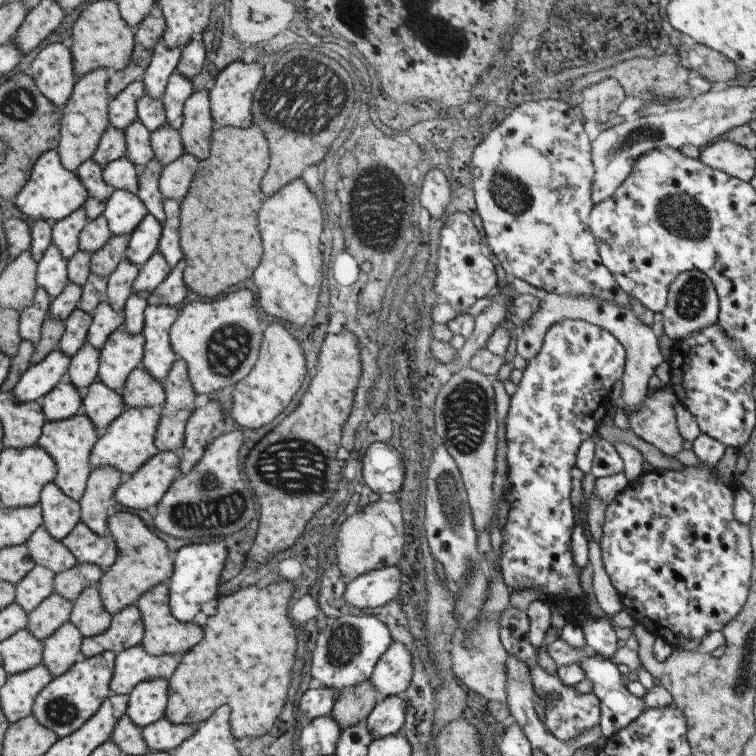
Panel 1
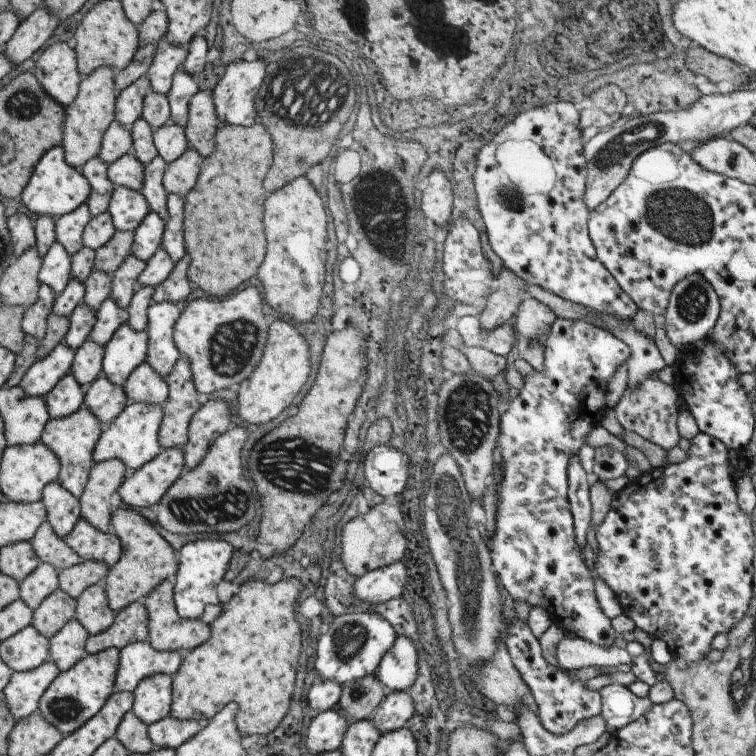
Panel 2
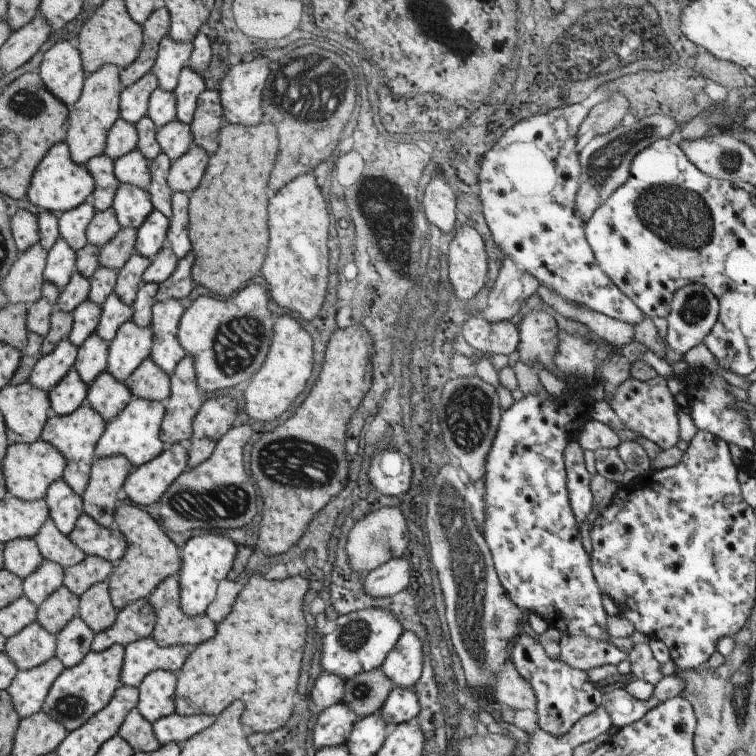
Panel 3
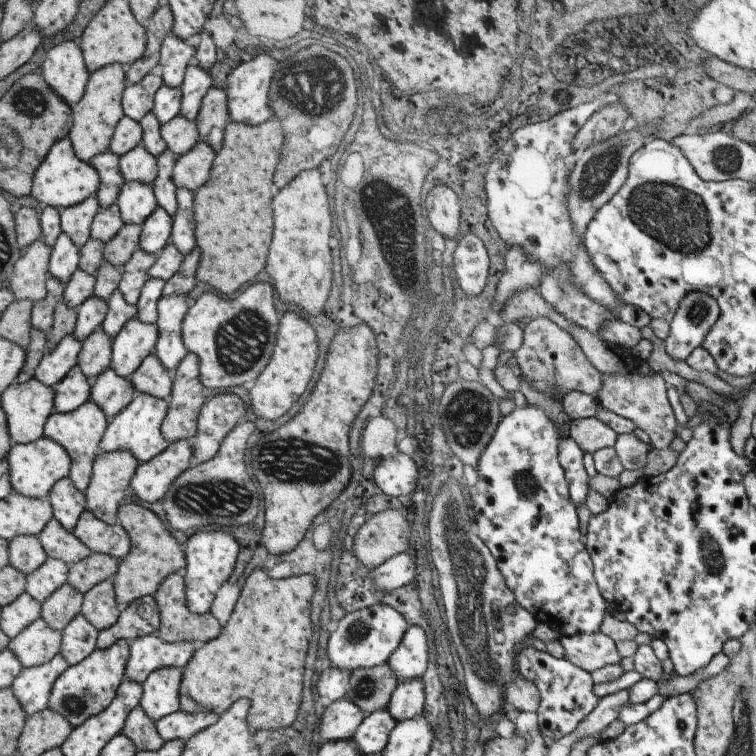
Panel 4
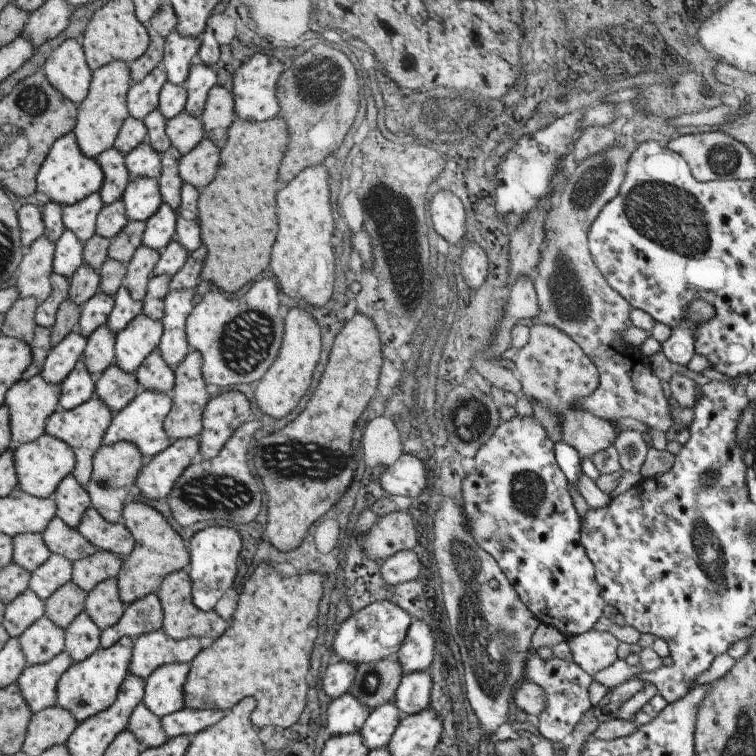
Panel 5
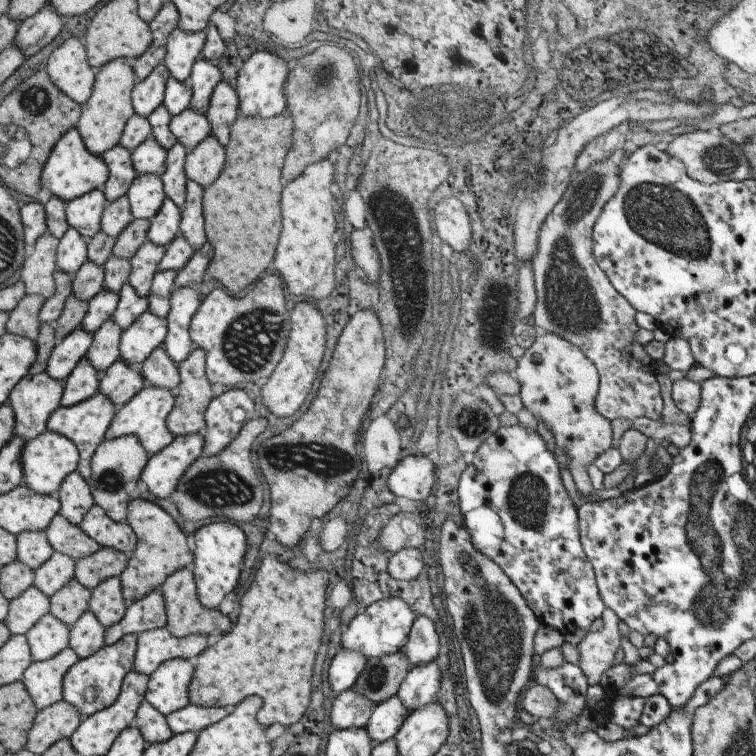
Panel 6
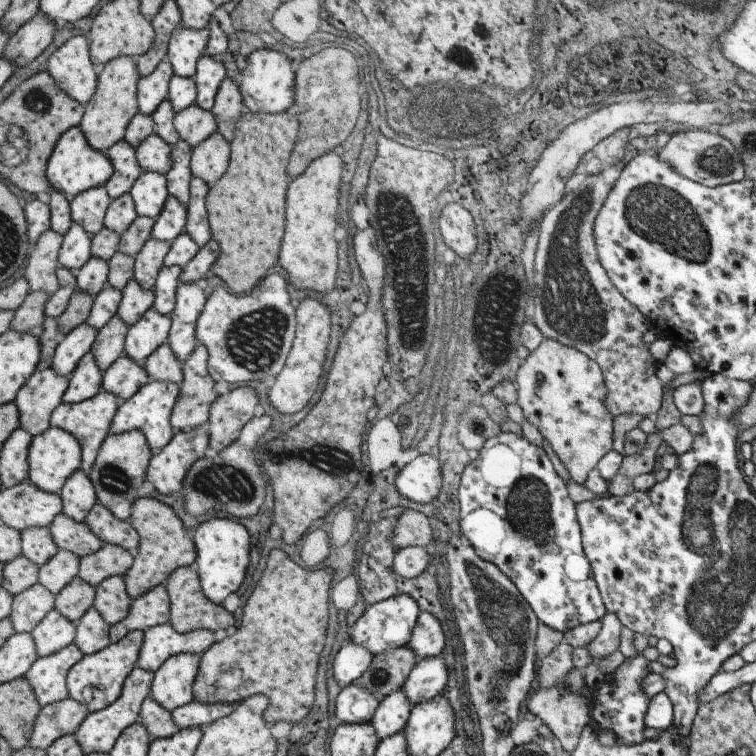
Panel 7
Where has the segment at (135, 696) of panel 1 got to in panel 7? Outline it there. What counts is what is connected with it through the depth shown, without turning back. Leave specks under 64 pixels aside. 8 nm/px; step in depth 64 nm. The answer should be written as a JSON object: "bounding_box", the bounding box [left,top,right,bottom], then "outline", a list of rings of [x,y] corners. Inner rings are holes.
{"bounding_box":[149,652,199,712],"outline":[[[179,652],[155,670],[149,696],[167,712],[192,701],[191,686],[199,666],[199,654]]]}

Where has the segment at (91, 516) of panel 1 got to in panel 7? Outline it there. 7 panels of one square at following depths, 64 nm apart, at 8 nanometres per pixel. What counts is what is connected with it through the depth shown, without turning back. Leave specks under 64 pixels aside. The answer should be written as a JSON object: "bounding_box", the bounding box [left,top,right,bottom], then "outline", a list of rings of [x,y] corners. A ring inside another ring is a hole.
{"bounding_box":[87,430,152,521],"outline":[[[129,430],[121,434],[108,434],[101,442],[91,470],[87,474],[96,496],[96,502],[102,504],[119,520],[127,521],[133,501],[139,496],[137,490],[145,481],[145,469],[152,452],[145,442],[145,436],[139,430]]]}

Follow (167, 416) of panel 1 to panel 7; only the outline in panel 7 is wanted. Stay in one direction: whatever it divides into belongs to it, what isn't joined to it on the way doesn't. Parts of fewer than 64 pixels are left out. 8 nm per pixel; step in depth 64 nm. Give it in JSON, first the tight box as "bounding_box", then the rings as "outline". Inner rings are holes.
{"bounding_box":[169,344,218,433],"outline":[[[197,344],[193,352],[190,352],[187,358],[182,361],[181,372],[183,378],[179,384],[177,400],[169,415],[169,424],[171,424],[174,433],[179,432],[179,430],[189,432],[189,430],[193,430],[193,428],[207,423],[209,406],[213,404],[213,400],[215,400],[218,395],[214,390],[215,382],[206,370],[206,362],[207,350],[205,350],[203,344]]]}

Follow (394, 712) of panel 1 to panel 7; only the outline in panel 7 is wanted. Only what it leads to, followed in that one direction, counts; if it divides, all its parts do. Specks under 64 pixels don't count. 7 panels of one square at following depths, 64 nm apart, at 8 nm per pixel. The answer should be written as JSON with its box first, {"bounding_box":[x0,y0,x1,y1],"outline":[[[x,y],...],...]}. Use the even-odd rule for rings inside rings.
{"bounding_box":[401,656,447,706],"outline":[[[443,656],[417,659],[407,678],[401,685],[401,692],[409,700],[409,704],[415,706],[419,702],[431,700],[443,693],[447,682],[447,667]]]}

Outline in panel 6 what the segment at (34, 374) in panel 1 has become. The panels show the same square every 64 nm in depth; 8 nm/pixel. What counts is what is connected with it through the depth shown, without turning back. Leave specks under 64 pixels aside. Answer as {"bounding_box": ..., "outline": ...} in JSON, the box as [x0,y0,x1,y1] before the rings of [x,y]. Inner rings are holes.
{"bounding_box":[45,328,93,381],"outline":[[[75,328],[63,340],[60,340],[51,350],[47,359],[45,372],[53,380],[64,381],[75,368],[77,361],[87,352],[93,334],[83,328]]]}

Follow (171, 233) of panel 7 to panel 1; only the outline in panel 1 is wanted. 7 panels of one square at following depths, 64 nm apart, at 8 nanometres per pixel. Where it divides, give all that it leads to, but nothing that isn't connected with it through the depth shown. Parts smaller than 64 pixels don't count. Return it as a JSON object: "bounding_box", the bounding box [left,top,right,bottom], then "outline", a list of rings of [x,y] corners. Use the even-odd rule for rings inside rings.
{"bounding_box":[125,213,161,266],"outline":[[[147,213],[129,234],[125,260],[137,266],[142,265],[156,251],[161,225]]]}

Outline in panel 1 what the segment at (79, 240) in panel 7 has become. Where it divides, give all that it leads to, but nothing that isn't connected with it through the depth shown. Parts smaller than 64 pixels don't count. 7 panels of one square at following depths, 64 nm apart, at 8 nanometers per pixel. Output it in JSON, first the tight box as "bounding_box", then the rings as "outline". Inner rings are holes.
{"bounding_box":[35,243,67,300],"outline":[[[51,243],[41,258],[37,261],[35,269],[35,282],[37,287],[43,288],[47,296],[52,300],[55,298],[67,281],[67,259],[59,254],[59,250]]]}

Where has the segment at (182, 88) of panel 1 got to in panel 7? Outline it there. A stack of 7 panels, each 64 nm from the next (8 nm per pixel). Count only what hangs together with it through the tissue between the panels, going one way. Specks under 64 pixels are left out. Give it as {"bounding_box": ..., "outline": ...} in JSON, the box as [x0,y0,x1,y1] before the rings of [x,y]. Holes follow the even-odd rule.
{"bounding_box":[192,54,225,111],"outline":[[[202,54],[195,63],[195,74],[192,76],[196,90],[194,104],[210,111],[219,83],[225,76],[225,69],[219,58]]]}

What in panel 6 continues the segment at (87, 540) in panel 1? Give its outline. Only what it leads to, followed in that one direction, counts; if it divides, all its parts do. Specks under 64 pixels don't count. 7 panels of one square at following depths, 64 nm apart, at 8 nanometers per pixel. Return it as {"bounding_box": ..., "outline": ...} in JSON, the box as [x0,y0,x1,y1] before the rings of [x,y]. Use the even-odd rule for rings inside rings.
{"bounding_box":[79,505,136,558],"outline":[[[97,505],[91,506],[83,515],[79,528],[95,540],[100,547],[113,548],[128,558],[135,548],[136,536],[126,522],[113,522]]]}

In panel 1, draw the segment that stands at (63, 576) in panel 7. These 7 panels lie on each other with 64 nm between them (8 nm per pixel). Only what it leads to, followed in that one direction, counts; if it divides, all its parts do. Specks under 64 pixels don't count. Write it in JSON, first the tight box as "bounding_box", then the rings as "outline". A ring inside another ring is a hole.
{"bounding_box":[14,565,54,613],"outline":[[[35,565],[17,584],[14,602],[28,613],[53,592],[54,573],[45,566]]]}

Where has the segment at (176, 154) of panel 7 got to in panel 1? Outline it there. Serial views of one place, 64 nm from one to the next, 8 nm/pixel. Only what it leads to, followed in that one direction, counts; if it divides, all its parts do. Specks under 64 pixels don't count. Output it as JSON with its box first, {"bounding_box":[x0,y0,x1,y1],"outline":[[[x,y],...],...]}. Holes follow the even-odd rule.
{"bounding_box":[136,157,165,224],"outline":[[[154,157],[149,159],[149,162],[139,169],[136,192],[137,198],[145,206],[147,213],[151,214],[159,224],[165,222],[164,199],[159,192],[159,186],[157,186],[161,169],[161,164]]]}

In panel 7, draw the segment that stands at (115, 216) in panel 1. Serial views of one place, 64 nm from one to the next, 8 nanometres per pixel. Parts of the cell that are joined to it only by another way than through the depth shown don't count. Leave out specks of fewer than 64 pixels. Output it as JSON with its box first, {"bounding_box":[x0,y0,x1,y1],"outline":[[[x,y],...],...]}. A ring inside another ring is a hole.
{"bounding_box":[127,172,168,219],"outline":[[[142,172],[127,192],[131,196],[137,216],[154,219],[168,197],[167,180],[159,172]]]}

